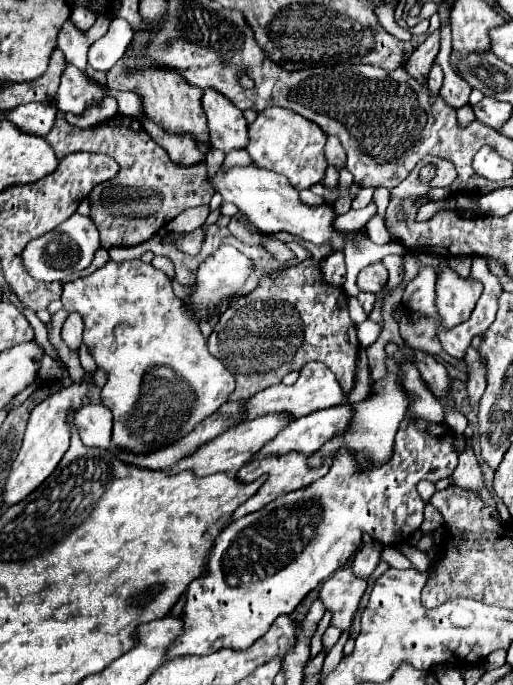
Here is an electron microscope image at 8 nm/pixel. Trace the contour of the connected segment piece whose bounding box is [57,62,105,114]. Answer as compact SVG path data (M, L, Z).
M67 62L61 74L61 86L57 96L57 108L71 114L81 114L87 106L99 102L103 98L103 90L89 82L89 78L79 72L73 64Z

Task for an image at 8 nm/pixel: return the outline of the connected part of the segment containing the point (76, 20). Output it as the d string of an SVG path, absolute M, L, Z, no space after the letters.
M76 7L71 10L70 18L75 26L82 30L82 28L91 28L95 22L95 14L89 12L84 7Z

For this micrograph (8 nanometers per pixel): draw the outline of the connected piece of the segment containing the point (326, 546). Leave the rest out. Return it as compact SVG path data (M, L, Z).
M409 408L395 436L393 456L385 464L361 470L353 450L343 446L337 452L331 470L323 478L289 494L283 494L277 500L269 502L265 508L235 520L229 528L223 530L221 536L217 536L213 554L209 556L209 574L193 580L187 588L187 604L183 608L185 634L177 638L177 642L169 648L169 658L187 654L203 656L219 648L249 648L269 630L275 618L279 618L281 614L291 614L307 596L307 592L329 578L335 570L345 566L345 562L361 546L365 532L369 532L385 546L407 544L413 538L413 532L419 530L425 510L425 502L417 492L417 482L439 482L453 474L459 456L453 438L455 434L447 424L433 424L417 418L411 414Z

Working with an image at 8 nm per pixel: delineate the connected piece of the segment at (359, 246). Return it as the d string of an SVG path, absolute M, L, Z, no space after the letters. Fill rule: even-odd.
M347 232L345 242L343 242L343 254L345 254L345 260L347 260L347 282L343 286L345 292L349 294L349 297L357 297L359 288L355 284L355 278L357 278L361 268L381 260L387 254L404 256L406 253L407 250L396 242L379 246L379 244L371 242L361 232Z

